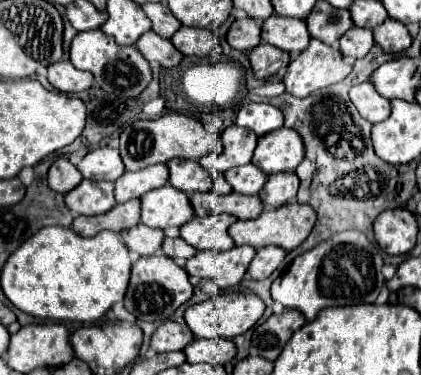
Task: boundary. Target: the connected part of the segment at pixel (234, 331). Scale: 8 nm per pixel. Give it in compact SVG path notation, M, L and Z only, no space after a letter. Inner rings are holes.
M230 292L230 294L212 296L210 300L194 304L194 306L188 306L184 312L184 320L196 338L228 338L228 340L232 340L234 336L250 330L262 318L262 314L264 314L264 302L256 294Z

